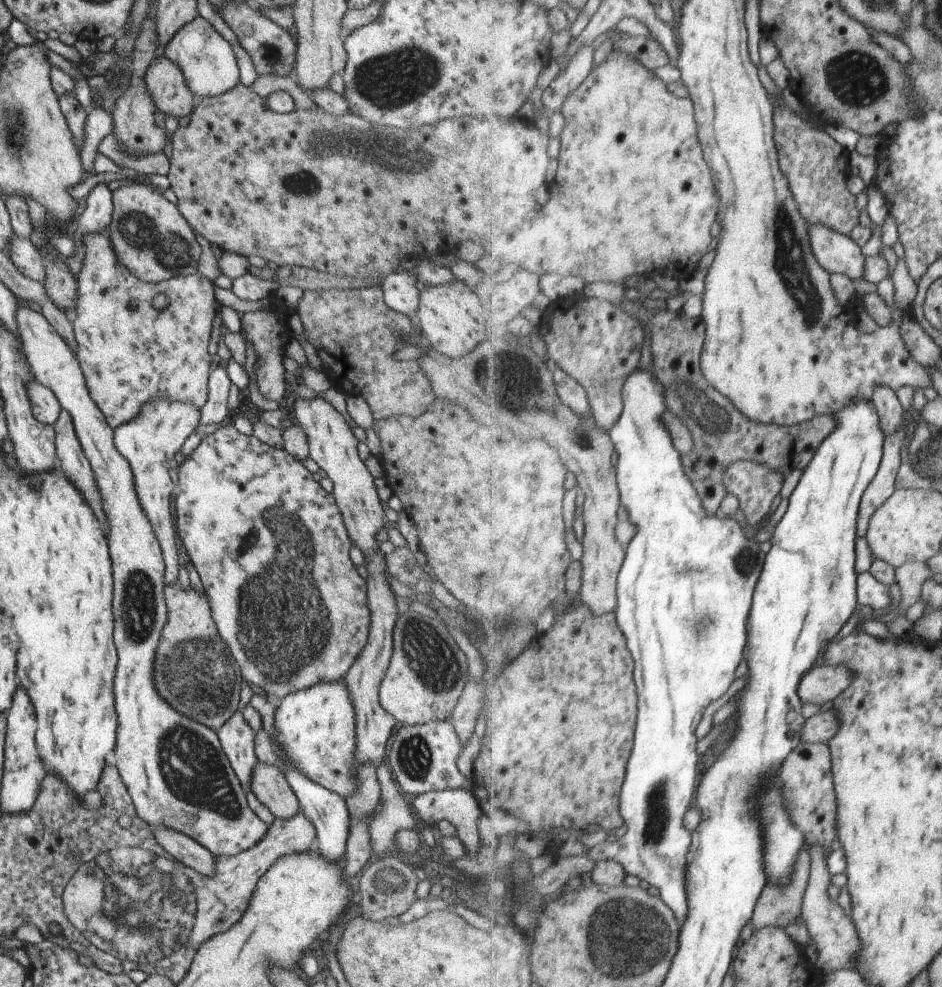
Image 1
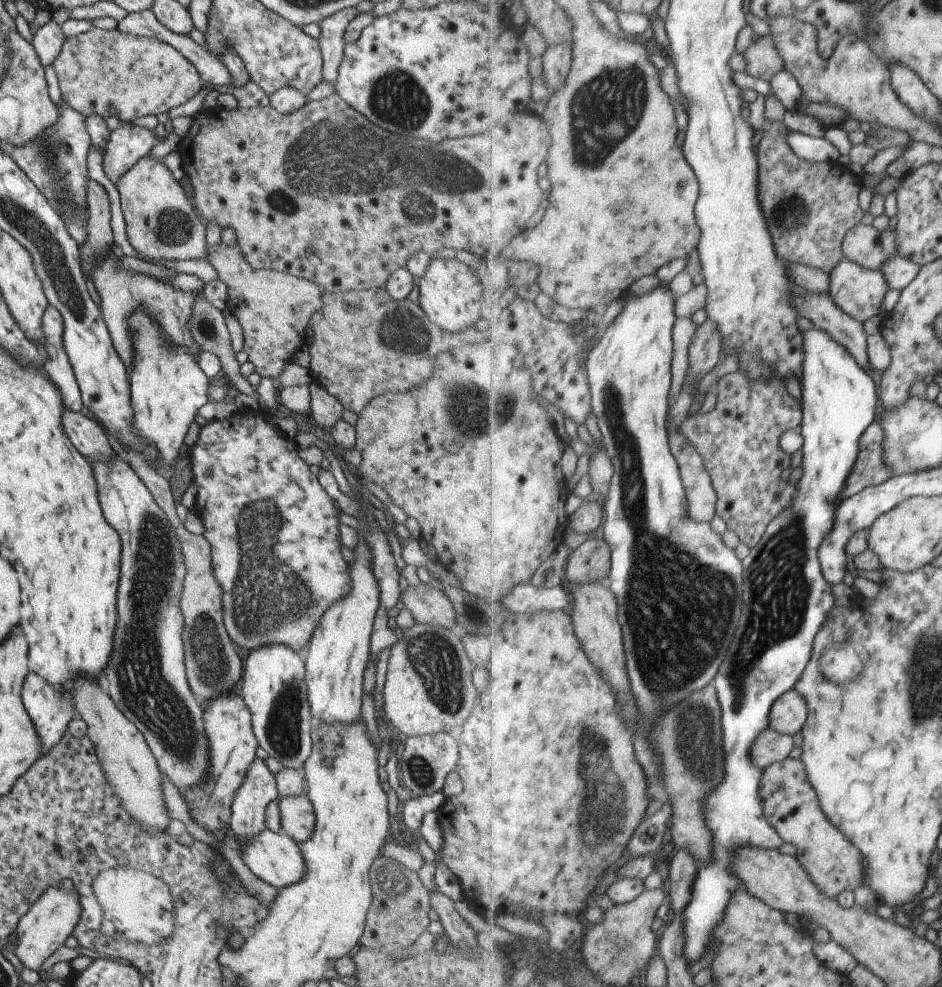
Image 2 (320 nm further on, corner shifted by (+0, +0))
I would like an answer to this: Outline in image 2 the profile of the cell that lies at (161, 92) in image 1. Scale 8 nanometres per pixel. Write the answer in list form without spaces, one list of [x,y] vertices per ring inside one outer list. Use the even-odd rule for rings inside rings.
[[[94,23],[90,30],[87,30],[85,33],[64,38],[61,51],[57,58],[53,60],[52,68],[57,78],[59,91],[62,94],[62,101],[65,102],[71,110],[75,110],[75,112],[81,114],[83,117],[91,116],[91,114],[97,114],[97,116],[101,116],[104,120],[108,117],[115,117],[119,119],[120,124],[129,122],[129,120],[135,118],[141,118],[141,116],[156,116],[156,114],[159,113],[166,113],[168,110],[171,110],[171,108],[182,105],[195,96],[203,85],[200,77],[197,75],[197,70],[195,70],[175,48],[168,46],[165,42],[161,42],[155,38],[144,38],[123,34],[117,29],[101,30],[99,26],[97,26],[97,23]]]

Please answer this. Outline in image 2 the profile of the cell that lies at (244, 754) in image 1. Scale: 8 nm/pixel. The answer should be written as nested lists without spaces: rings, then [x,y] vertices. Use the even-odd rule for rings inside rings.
[[[253,758],[229,806],[231,814],[228,826],[235,834],[237,844],[243,844],[245,840],[257,836],[265,828],[263,824],[265,807],[278,796],[275,778],[262,760]]]

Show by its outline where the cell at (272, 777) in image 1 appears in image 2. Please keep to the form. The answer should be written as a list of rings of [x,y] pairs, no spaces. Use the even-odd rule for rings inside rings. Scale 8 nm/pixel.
[[[279,796],[277,812],[279,812],[279,829],[295,843],[309,840],[315,824],[314,812],[306,796]]]

